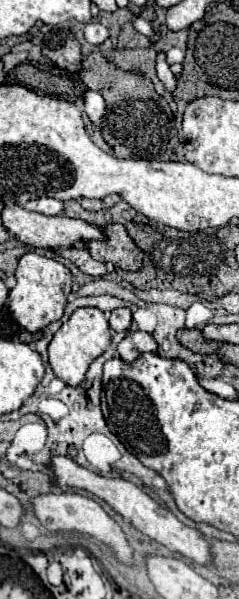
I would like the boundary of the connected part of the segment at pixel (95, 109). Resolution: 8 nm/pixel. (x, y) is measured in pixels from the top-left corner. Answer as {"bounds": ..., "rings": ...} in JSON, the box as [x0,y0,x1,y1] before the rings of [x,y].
{"bounds":[84,90,106,126],"rings":[[[88,90],[84,94],[84,110],[96,126],[102,126],[102,118],[104,118],[104,112],[106,112],[106,102],[98,92]]]}

